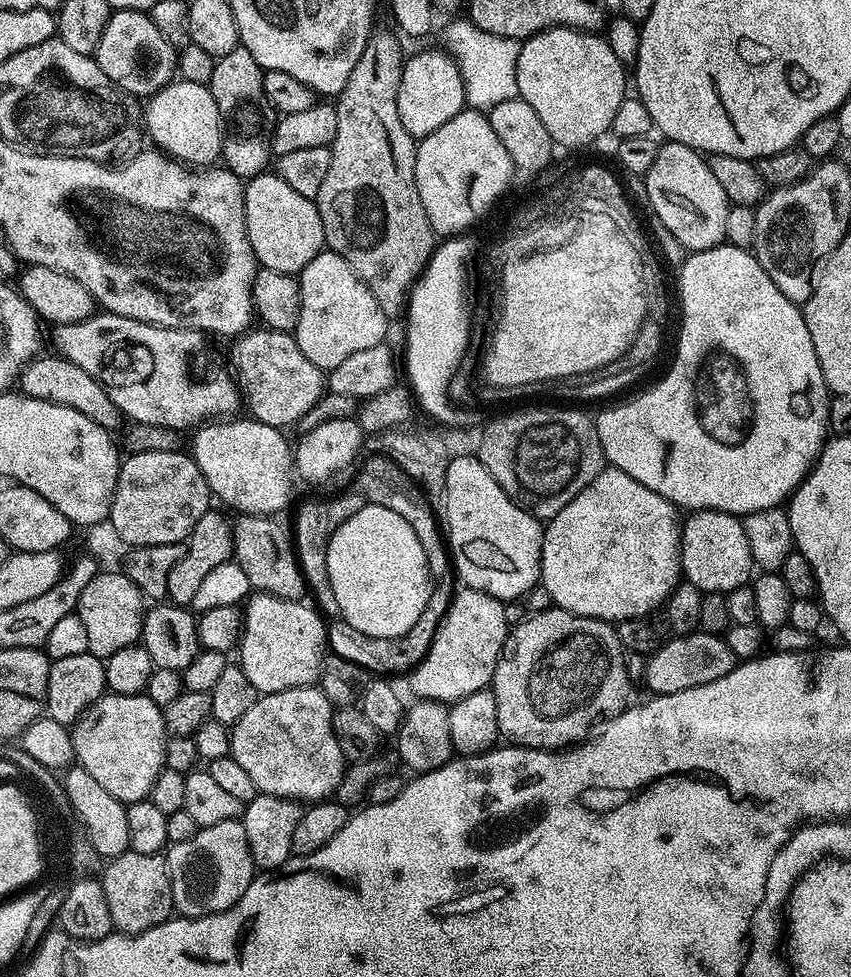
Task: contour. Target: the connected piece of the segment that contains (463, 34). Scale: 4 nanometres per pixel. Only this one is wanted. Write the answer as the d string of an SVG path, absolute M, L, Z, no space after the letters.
M467 18L453 22L450 55L460 67L464 79L464 99L469 109L487 110L498 106L498 102L506 102L519 96L516 67L520 45L519 40L502 38L498 34L486 34L486 30L478 30Z

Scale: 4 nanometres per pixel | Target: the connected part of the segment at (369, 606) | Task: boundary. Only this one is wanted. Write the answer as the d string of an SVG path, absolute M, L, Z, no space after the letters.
M369 502L334 530L326 550L326 570L326 585L332 591L332 600L340 611L337 612L339 619L374 639L394 639L406 634L421 617L434 587L426 562L426 550L422 550L422 542L418 542L414 526L410 526L410 522L393 510Z

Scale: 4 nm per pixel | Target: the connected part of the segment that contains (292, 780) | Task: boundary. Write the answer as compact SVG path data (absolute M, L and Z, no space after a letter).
M318 686L257 695L254 706L250 706L250 710L246 710L246 714L242 714L242 718L238 718L238 722L231 725L230 755L234 762L240 763L250 773L257 793L266 796L286 796L302 802L319 802L331 797L341 787L340 779L343 778L346 767L342 746L338 746L338 738L334 738L333 711L333 704Z

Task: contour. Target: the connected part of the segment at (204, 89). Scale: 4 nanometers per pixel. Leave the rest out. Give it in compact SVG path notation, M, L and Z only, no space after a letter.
M173 79L171 84L147 97L142 124L147 139L149 136L160 152L184 166L212 166L221 159L226 129L220 118L218 102L214 102L214 94L206 84Z

